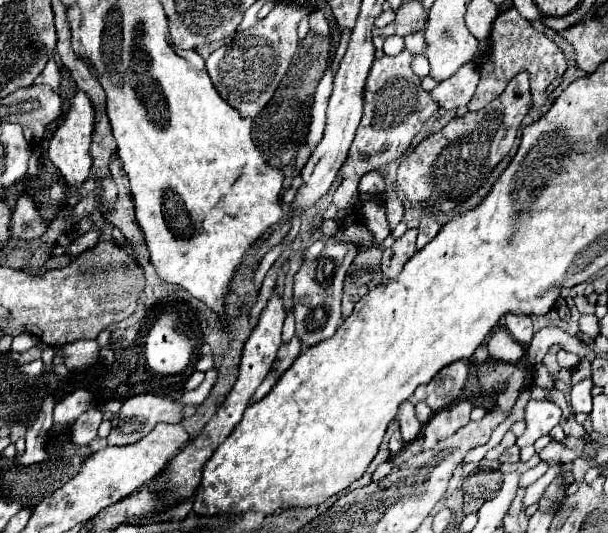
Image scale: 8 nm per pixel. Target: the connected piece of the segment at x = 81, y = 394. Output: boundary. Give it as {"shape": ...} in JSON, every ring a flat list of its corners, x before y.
{"shape":[[78,389,72,395,68,395,66,399,62,399,56,407,54,407,54,425,66,425,76,421,84,411,88,411,94,405,94,397,92,393]]}

